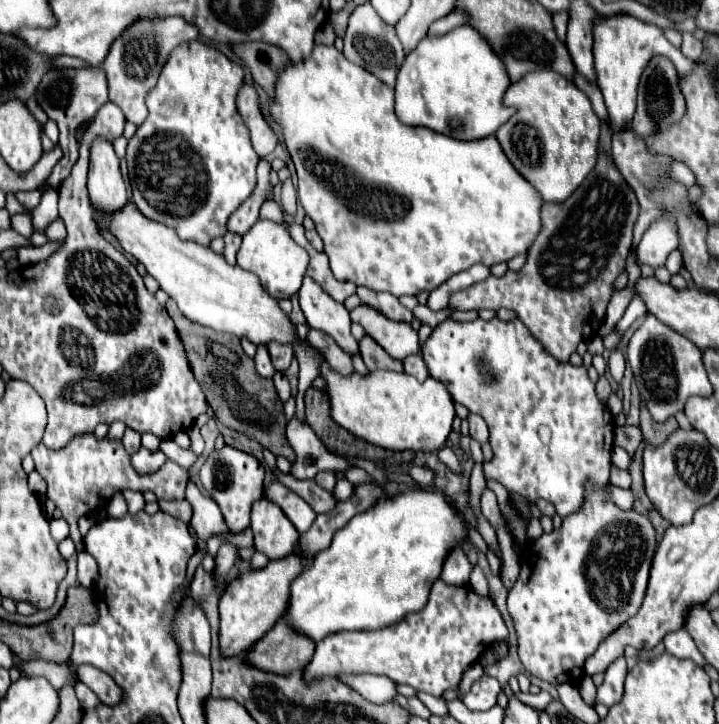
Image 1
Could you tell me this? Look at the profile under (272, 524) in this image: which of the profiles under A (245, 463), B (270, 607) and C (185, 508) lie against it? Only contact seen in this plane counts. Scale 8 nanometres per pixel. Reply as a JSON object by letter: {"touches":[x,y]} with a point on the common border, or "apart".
{"A":{"touches":[251,509]},"B":{"touches":[281,557]},"C":"apart"}

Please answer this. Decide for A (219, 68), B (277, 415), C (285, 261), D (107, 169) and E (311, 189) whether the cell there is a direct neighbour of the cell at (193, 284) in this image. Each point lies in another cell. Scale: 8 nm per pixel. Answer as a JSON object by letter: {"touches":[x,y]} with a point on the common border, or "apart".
{"A":{"touches":[167,225]},"B":{"touches":[200,322]},"C":{"touches":[258,280]},"D":{"touches":[113,213]},"E":"apart"}

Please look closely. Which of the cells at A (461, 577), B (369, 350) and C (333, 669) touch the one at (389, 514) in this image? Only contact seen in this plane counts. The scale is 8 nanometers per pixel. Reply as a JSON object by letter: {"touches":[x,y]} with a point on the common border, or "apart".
{"A":{"touches":[446,556]},"B":"apart","C":{"touches":[387,625]}}

